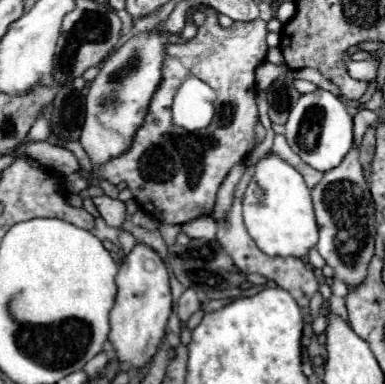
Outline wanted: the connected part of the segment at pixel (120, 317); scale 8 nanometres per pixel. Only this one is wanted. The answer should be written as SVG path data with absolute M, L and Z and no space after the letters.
M136 243L120 265L116 287L118 293L110 311L110 341L116 351L116 361L130 367L144 367L164 339L166 323L172 313L172 295L166 265L152 247Z

